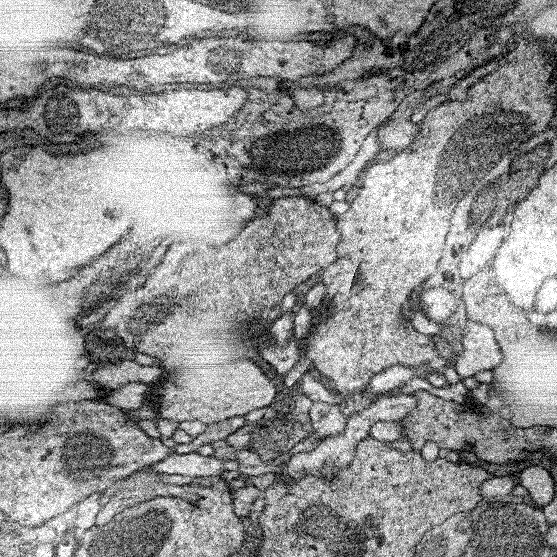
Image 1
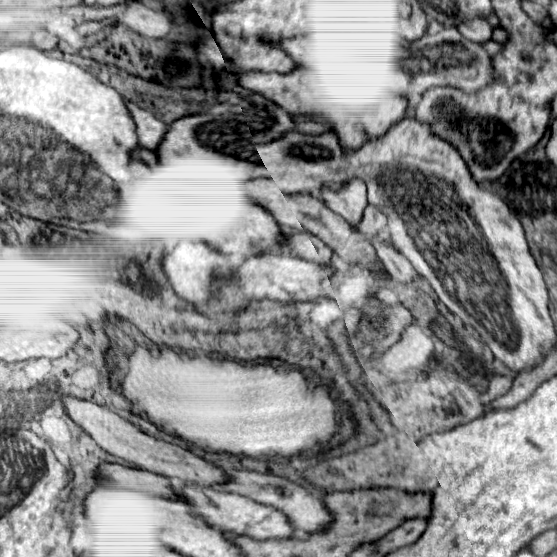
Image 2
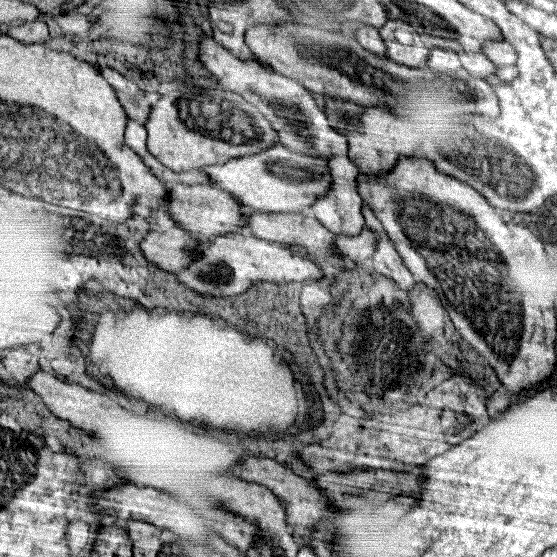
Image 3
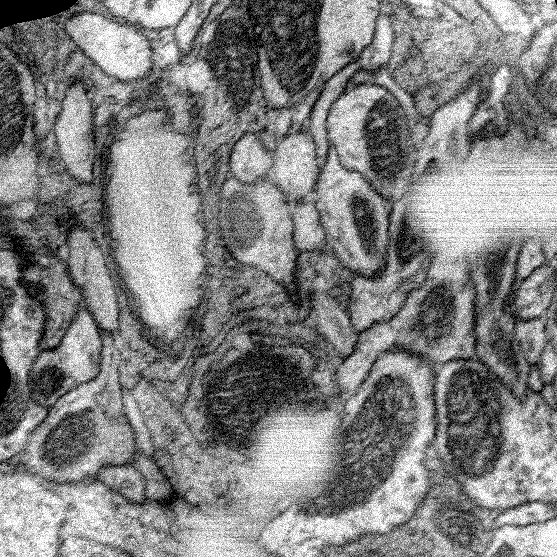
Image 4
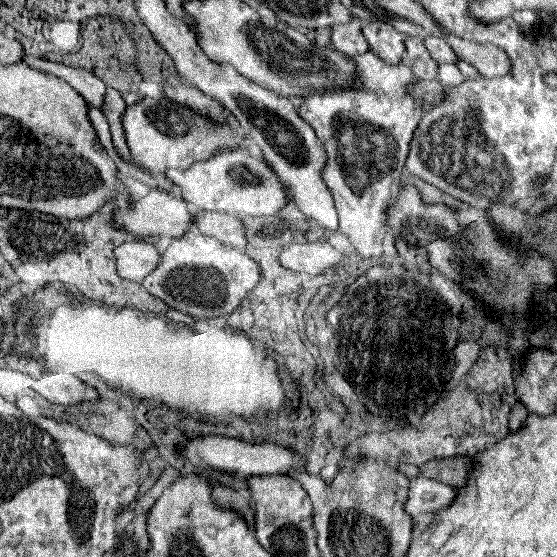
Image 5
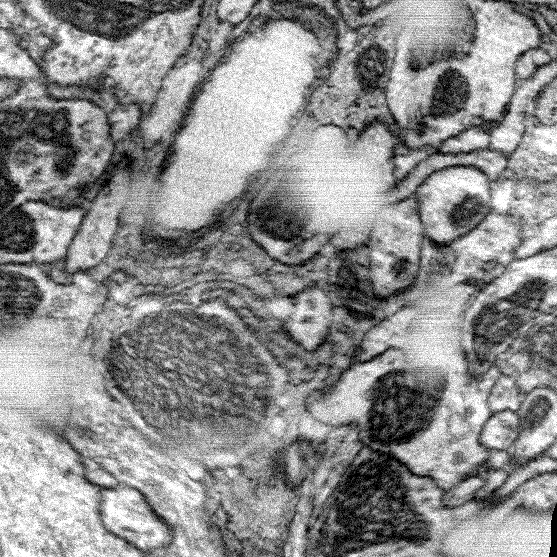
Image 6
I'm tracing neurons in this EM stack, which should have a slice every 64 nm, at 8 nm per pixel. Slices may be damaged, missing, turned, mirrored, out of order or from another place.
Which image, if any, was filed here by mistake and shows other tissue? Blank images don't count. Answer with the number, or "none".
1

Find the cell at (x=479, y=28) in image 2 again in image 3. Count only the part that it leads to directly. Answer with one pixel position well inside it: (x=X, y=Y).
(x=477, y=64)

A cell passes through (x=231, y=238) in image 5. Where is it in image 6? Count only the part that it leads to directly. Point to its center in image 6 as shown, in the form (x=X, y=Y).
(x=353, y=233)

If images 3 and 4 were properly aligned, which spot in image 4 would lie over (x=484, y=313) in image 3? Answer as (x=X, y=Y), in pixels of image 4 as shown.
(x=331, y=479)

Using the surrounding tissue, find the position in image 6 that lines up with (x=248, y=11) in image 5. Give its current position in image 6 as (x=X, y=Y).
(x=544, y=309)

